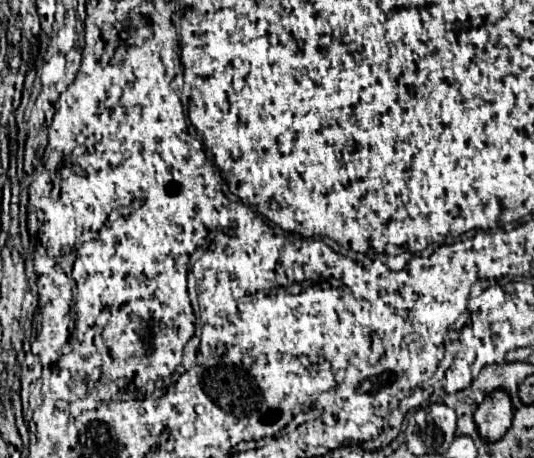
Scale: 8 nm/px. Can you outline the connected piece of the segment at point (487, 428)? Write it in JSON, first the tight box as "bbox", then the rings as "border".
{"bbox":[475,390,513,442],"border":[[[495,390],[485,396],[475,412],[475,424],[485,442],[497,442],[511,426],[513,410],[505,390]]]}

